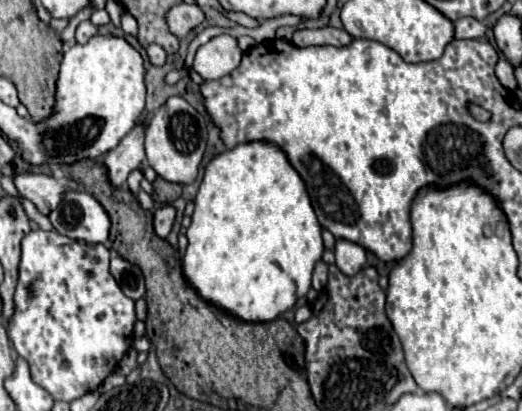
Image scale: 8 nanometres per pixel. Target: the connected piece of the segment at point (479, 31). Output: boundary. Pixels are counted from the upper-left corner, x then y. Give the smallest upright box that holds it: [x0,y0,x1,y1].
[455,18,487,38]

